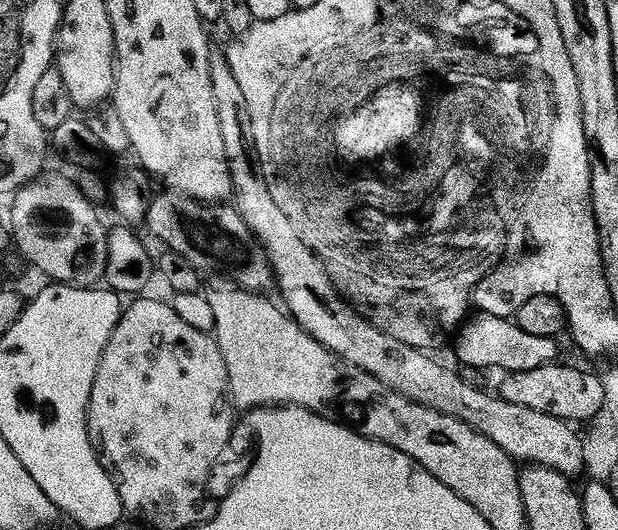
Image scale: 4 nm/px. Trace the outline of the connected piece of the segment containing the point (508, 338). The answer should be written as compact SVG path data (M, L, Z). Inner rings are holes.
M475 312L475 317L467 316L457 326L458 338L454 341L454 353L463 366L471 369L502 369L506 373L528 371L529 368L549 365L558 353L555 338L544 335L528 335L510 317ZM470 317L470 318L469 318Z

